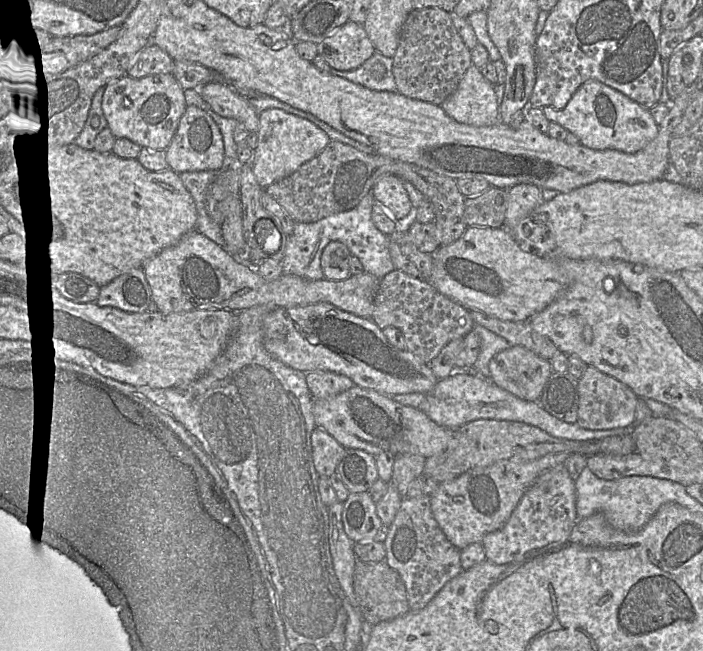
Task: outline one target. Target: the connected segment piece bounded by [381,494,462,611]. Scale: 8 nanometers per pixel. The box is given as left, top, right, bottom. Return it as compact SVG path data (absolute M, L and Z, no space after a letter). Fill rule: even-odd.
M423 494L415 498L404 497L395 518L390 526L384 529L381 538L386 550L385 562L399 574L405 585L409 611L425 608L450 580L462 572L460 550L446 538L435 520L430 496Z

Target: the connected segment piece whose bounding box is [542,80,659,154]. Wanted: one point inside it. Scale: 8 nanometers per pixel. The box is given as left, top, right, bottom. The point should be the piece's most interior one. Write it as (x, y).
(603, 118)

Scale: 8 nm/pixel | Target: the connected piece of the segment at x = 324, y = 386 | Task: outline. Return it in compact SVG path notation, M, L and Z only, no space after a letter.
M312 371L306 373L307 388L314 399L328 399L353 387L347 376L328 372Z

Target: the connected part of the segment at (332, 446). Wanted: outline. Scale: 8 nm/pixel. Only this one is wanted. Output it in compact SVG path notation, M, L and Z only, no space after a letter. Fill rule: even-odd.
M315 427L311 433L311 445L317 473L319 476L330 477L336 472L343 459L345 448L328 432L319 427Z

